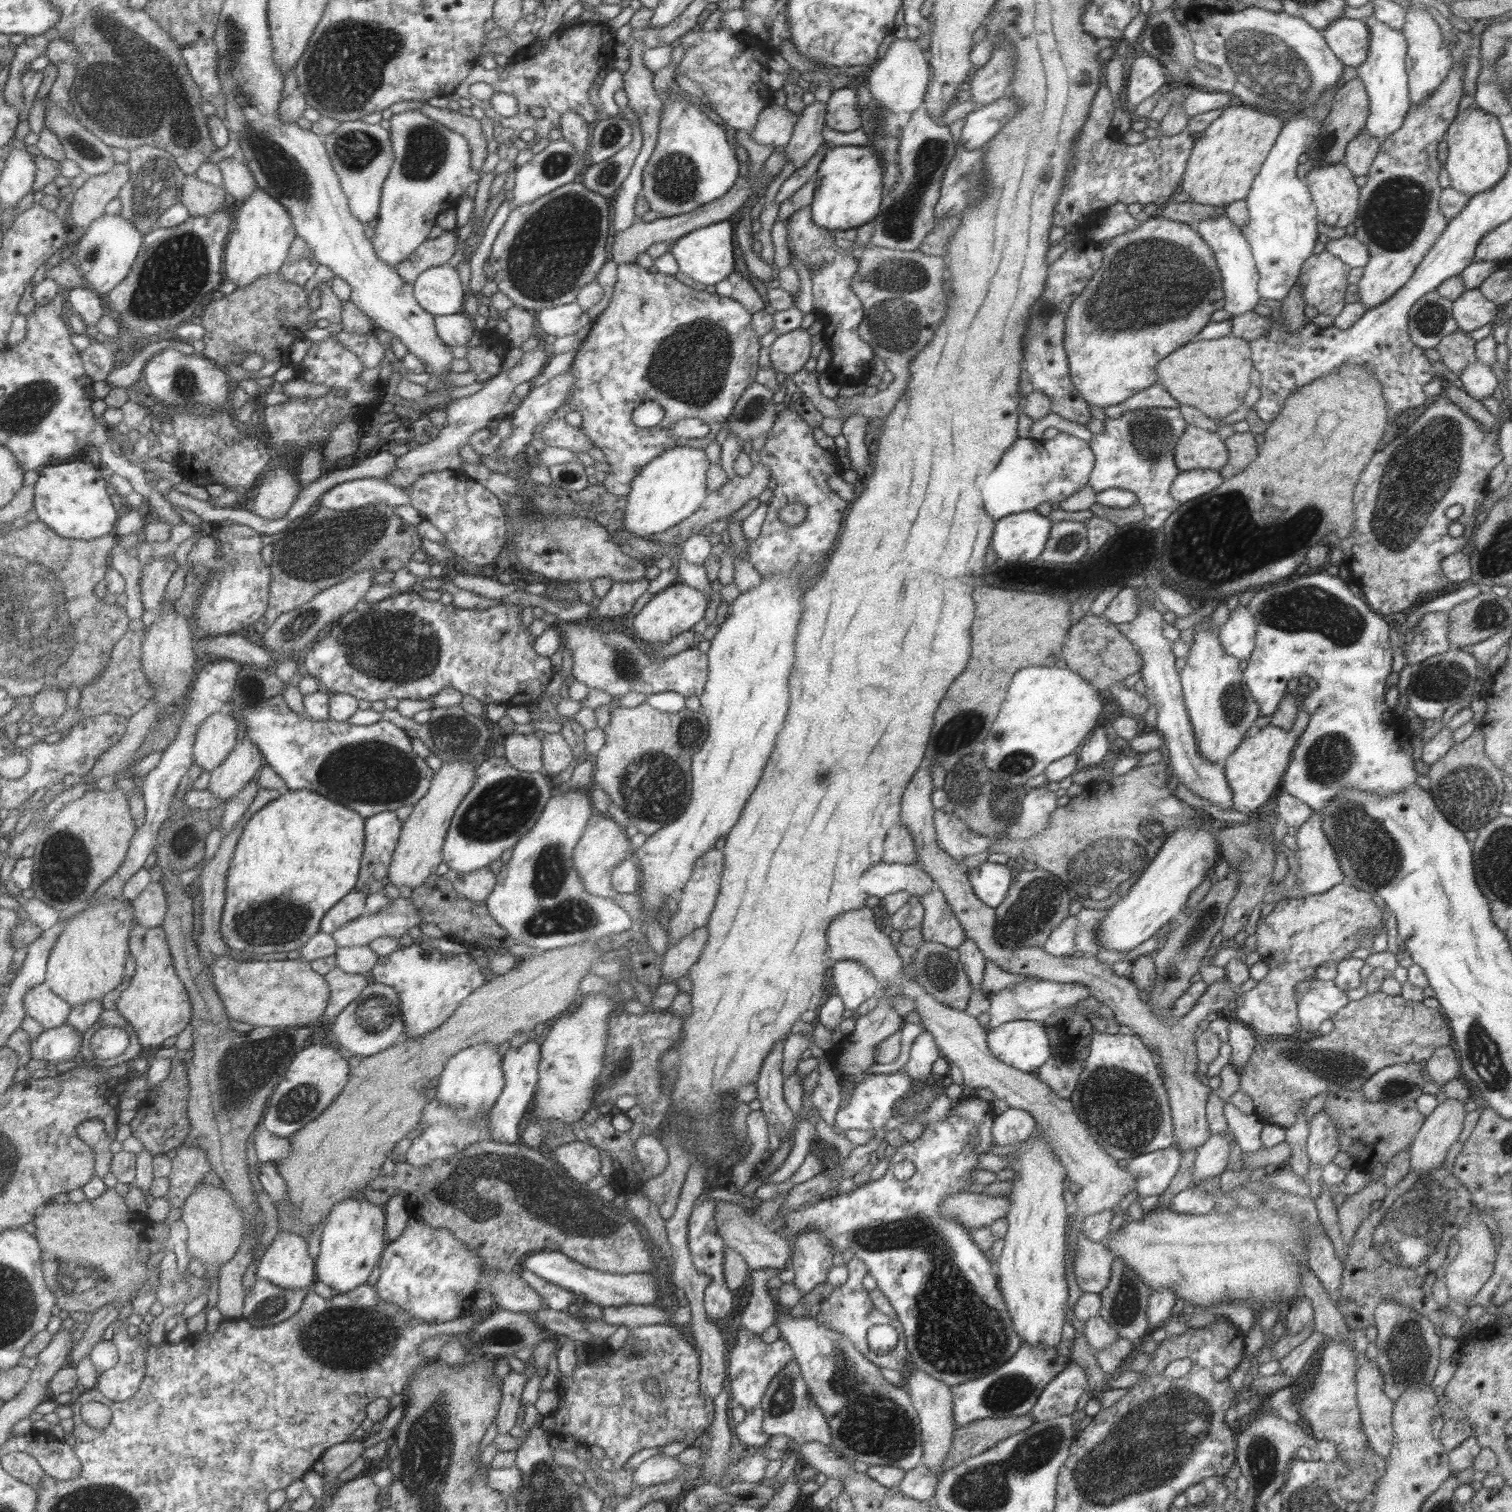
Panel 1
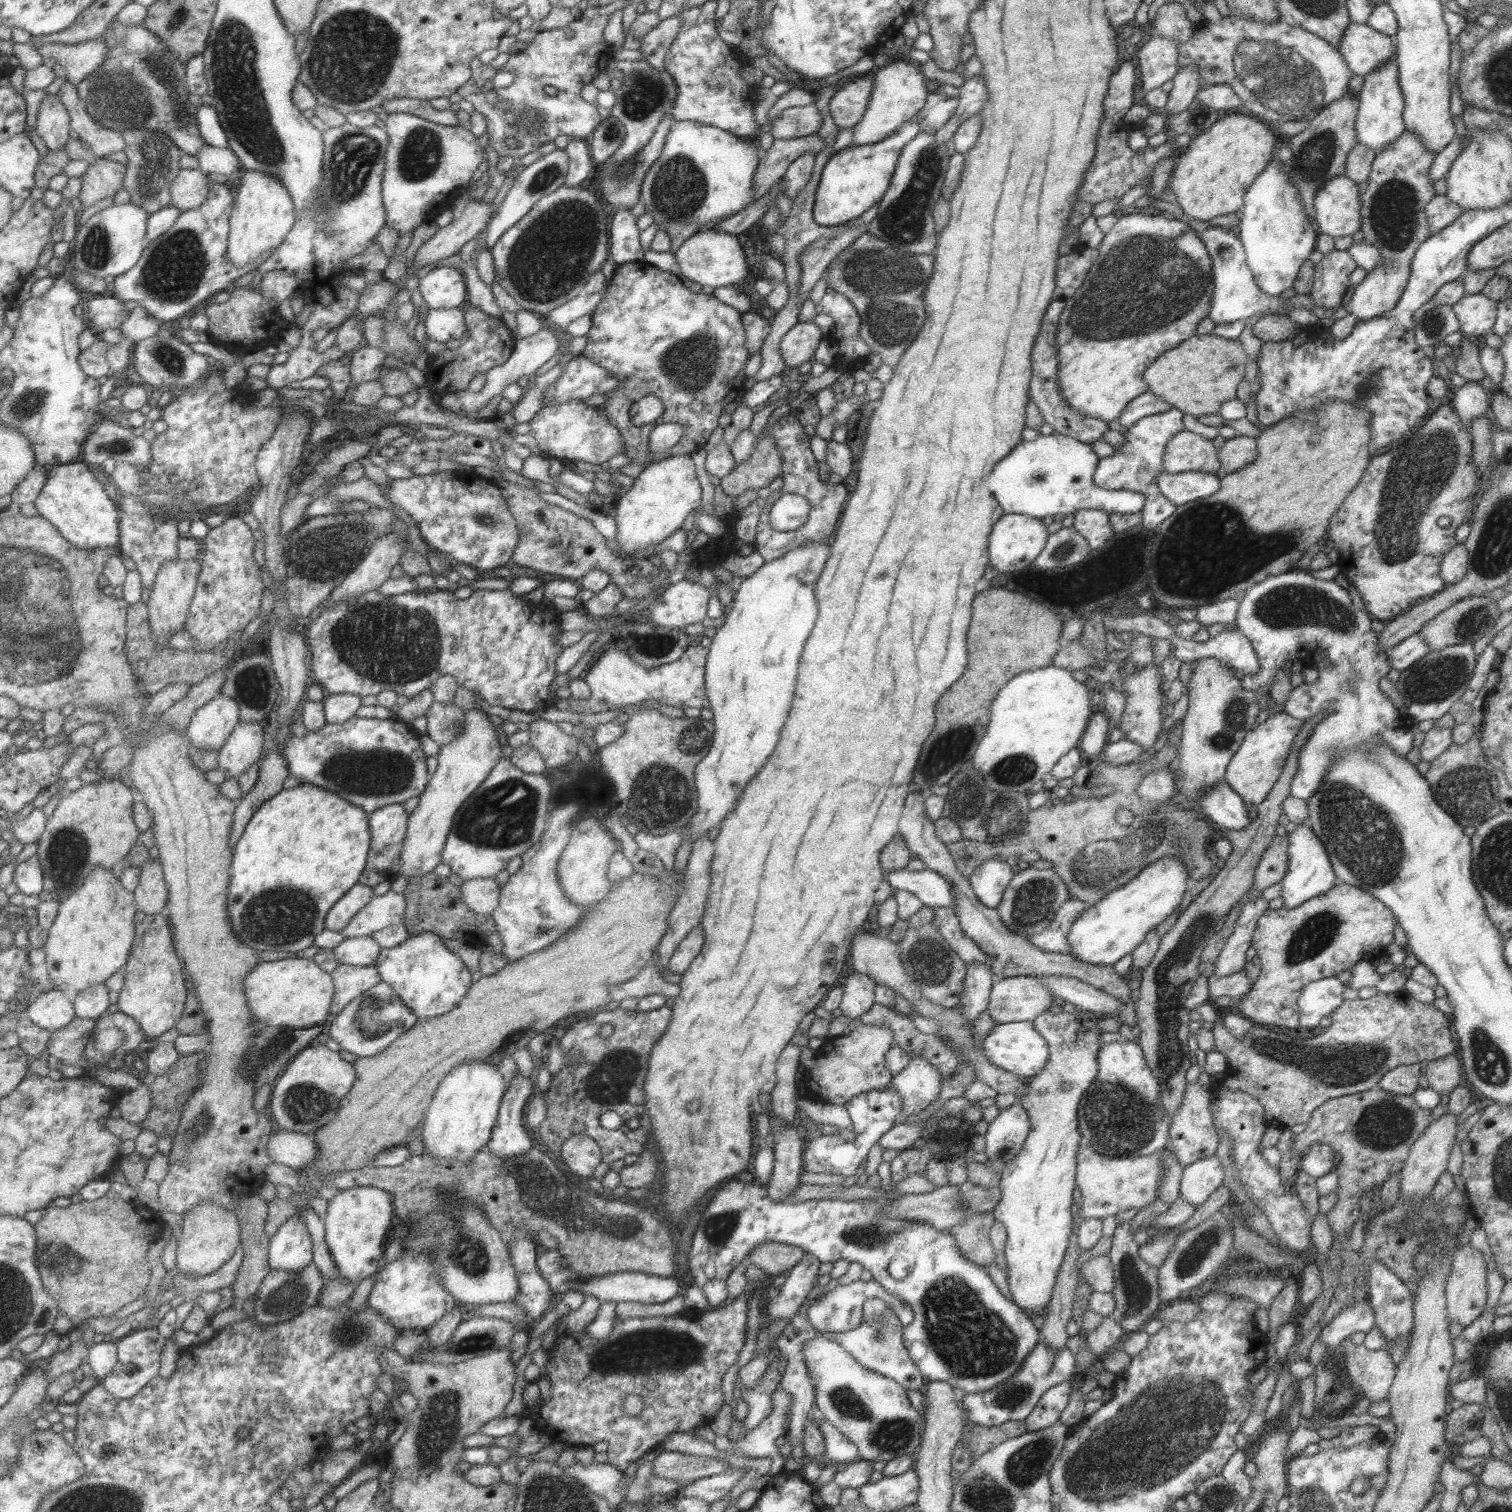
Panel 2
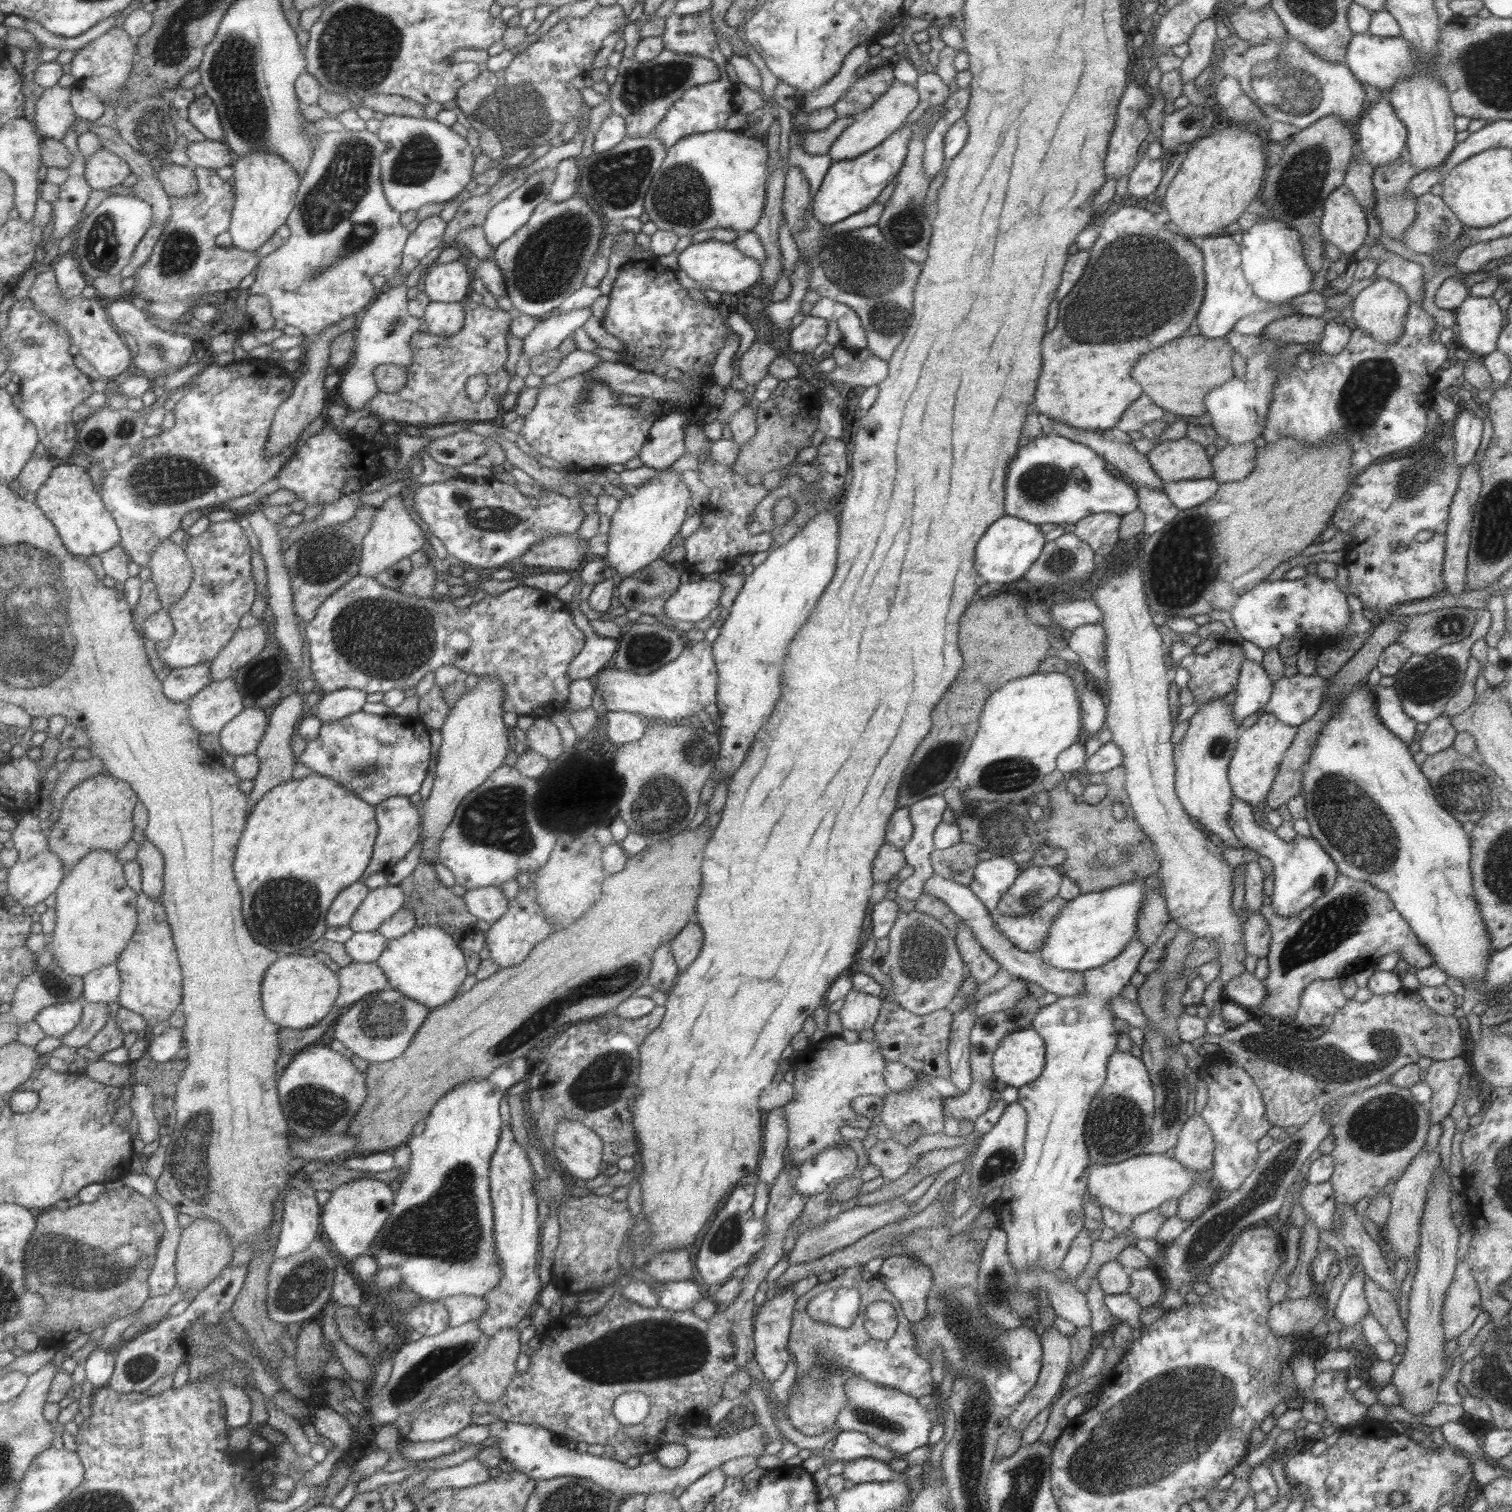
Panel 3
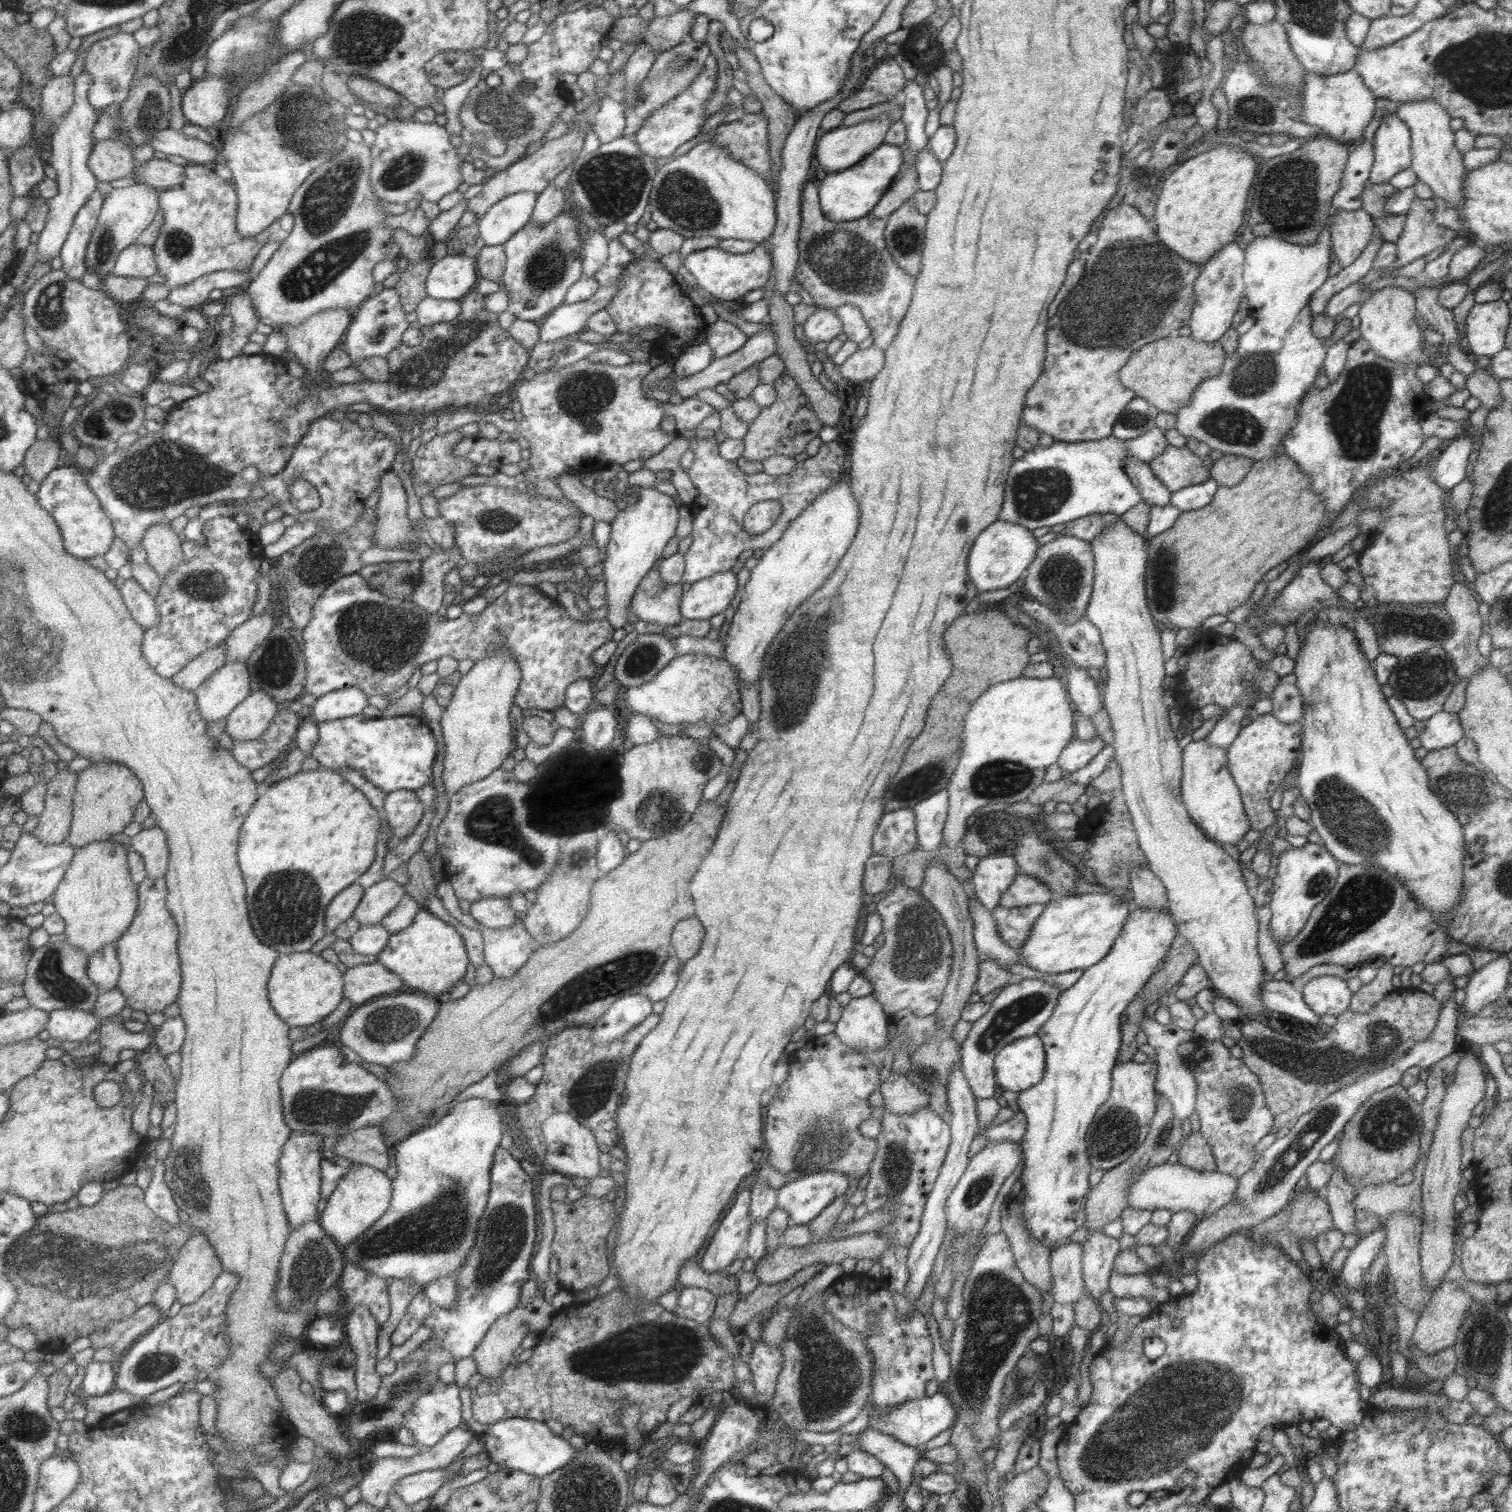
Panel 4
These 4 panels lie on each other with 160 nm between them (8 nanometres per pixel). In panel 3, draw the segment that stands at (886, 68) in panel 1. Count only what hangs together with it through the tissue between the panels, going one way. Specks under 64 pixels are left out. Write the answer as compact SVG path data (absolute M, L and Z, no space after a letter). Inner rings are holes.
M895 79L889 88L875 100L869 108L855 117L854 121L838 135L830 144L827 154L832 161L847 160L855 158L874 146L881 144L894 130L897 130L905 118L907 118L915 107L918 107L919 97L917 89L910 84Z

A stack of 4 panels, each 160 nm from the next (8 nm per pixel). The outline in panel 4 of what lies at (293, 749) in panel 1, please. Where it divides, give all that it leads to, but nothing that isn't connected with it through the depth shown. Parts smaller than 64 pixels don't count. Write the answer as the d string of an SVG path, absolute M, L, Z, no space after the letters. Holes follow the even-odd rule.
M361 713L347 718L330 720L320 723L319 725L320 739L319 742L315 745L315 748L312 750L312 756L322 764L322 768L339 771L340 768L345 766L345 768L361 770L367 781L370 781L375 787L387 793L398 790L418 791L426 784L429 784L429 782L431 782L431 778L433 778L433 764L435 764L435 760L437 760L437 740L435 740L435 736L433 736L433 732L431 732L431 726L429 726L428 721L423 717L418 717L417 715L407 715L389 718L383 718L382 716L369 718L365 716L365 714Z

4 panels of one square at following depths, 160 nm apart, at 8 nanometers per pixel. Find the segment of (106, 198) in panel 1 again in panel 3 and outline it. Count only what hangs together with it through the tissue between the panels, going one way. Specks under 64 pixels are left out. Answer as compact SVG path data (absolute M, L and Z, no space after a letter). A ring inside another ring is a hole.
M102 148L86 160L86 177L94 190L112 190L122 185L123 180L132 173L130 164L107 148Z

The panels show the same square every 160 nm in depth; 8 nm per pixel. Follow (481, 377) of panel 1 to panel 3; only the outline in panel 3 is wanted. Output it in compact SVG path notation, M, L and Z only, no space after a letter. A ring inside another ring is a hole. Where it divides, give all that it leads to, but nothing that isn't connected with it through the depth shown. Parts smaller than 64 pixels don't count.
M470 299L464 301L464 307L466 308L466 323L463 330L455 336L437 336L431 332L421 331L414 334L412 347L416 356L414 356L414 363L406 367L407 386L399 393L377 393L375 399L368 405L371 414L381 416L386 420L395 420L399 425L420 428L464 421L487 422L499 416L499 394L505 394L507 382L509 382L509 374L501 366L507 358L505 334L507 334L509 324L499 324L499 308L493 310ZM478 374L486 374L489 377L489 393L481 402L471 400L466 390L469 378Z

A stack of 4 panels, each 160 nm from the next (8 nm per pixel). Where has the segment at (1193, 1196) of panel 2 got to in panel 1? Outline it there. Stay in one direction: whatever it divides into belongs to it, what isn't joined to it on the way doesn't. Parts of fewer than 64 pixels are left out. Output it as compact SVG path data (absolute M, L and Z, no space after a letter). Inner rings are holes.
M1210 1133L1210 1135L1203 1141L1203 1144L1196 1150L1191 1187L1197 1187L1194 1182L1197 1182L1199 1179L1205 1180L1205 1178L1220 1175L1223 1171L1227 1170L1228 1158L1229 1155L1231 1155L1231 1142L1232 1133L1231 1135L1229 1133Z

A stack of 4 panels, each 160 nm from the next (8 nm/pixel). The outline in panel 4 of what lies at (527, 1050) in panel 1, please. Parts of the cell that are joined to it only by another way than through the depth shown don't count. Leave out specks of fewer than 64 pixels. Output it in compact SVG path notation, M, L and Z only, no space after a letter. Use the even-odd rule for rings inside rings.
M505 1148L498 1149L492 1168L490 1201L479 1225L477 1244L457 1276L459 1292L456 1306L454 1308L436 1306L432 1315L422 1324L433 1330L433 1335L429 1337L429 1341L443 1345L443 1348L449 1347L453 1363L478 1351L478 1346L486 1339L493 1324L517 1307L519 1290L529 1276L529 1260L531 1260L531 1254L533 1254L531 1248L533 1248L533 1242L535 1242L536 1194L533 1194L531 1179L529 1174L525 1174L521 1170L519 1162Z

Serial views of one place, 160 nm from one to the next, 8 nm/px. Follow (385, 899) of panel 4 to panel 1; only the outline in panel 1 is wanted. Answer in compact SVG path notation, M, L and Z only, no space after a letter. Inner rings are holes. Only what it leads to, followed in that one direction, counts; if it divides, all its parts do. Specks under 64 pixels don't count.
M397 898L387 908L375 915L365 914L352 920L333 934L339 949L370 946L371 942L383 936L401 937L414 926L421 924L423 915L412 900Z

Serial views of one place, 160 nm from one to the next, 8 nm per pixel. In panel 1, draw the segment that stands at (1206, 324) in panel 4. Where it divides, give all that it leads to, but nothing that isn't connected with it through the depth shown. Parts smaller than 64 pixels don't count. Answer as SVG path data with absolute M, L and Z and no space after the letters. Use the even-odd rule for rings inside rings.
M1212 215L1193 224L1199 236L1211 247L1217 268L1221 275L1224 292L1222 309L1231 317L1251 311L1260 297L1256 291L1258 283L1257 269L1250 251L1249 243L1241 229L1227 215Z

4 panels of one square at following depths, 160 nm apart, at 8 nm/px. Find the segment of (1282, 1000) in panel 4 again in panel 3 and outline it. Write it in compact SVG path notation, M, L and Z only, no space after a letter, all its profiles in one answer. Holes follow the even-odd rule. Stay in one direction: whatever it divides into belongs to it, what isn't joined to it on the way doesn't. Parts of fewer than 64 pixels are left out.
M1243 971L1231 977L1222 987L1224 999L1251 1010L1263 1004L1267 998L1263 983L1253 973Z

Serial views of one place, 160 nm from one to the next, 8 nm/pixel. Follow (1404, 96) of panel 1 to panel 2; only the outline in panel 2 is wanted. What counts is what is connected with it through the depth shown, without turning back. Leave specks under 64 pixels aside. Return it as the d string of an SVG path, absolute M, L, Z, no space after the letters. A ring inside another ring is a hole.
M1395 56L1368 72L1364 76L1361 89L1356 95L1359 101L1354 122L1357 140L1359 143L1372 148L1374 152L1380 151L1381 148L1394 141L1406 129L1402 119L1404 94L1400 91L1398 83Z

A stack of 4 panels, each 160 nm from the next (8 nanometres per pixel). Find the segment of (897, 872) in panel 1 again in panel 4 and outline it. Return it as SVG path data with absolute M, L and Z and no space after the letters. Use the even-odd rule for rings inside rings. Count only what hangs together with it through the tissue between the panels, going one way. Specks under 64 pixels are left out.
M979 900L968 902L967 909L973 922L973 945L977 953L980 952L1002 966L1013 963L1024 964L1023 957L1017 949L1011 949L1007 944L1003 944L1003 940L999 940L991 912L983 908Z

